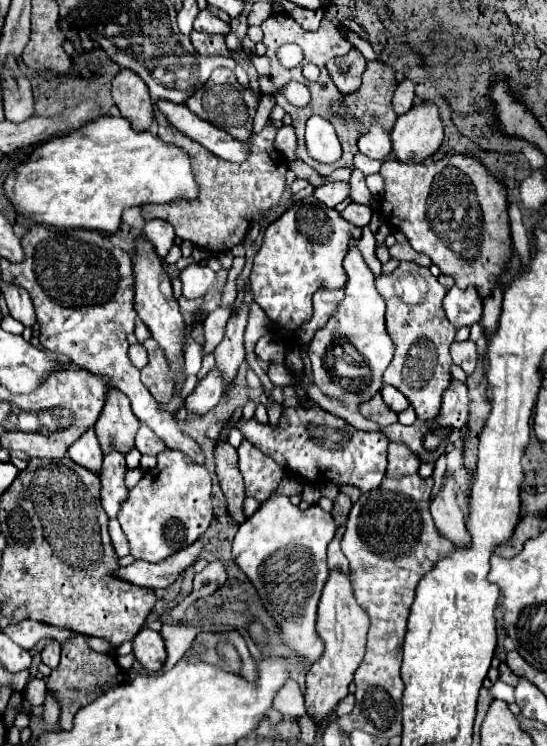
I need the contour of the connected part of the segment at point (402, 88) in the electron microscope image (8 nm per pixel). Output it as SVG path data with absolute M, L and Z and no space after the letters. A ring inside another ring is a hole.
M408 79L402 81L398 85L398 89L394 91L392 105L394 105L394 111L398 115L404 115L408 109L412 109L412 105L414 105L414 85Z

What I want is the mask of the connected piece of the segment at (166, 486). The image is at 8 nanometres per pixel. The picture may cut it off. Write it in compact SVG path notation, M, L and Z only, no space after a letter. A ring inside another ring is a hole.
M166 447L158 455L158 465L130 489L128 501L122 503L118 521L130 543L130 555L148 563L158 563L176 551L194 543L212 521L210 473L204 465L194 463L182 451Z

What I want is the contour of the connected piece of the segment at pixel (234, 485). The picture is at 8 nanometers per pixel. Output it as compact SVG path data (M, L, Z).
M228 441L216 443L214 463L220 487L226 497L226 513L234 523L244 523L246 515L242 511L244 505L244 483L238 469L238 453Z

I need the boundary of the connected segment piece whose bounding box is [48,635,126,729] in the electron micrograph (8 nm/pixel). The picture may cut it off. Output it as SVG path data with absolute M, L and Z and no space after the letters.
M74 635L72 641L62 645L60 665L56 669L52 669L52 675L48 677L48 689L52 689L52 693L58 697L60 705L62 705L60 729L70 729L72 719L78 709L82 709L84 705L92 703L98 695L108 691L110 683L124 683L124 679L126 679L126 673L120 671L120 667L116 665L116 661L110 655L92 651L86 645L86 639L82 635Z

